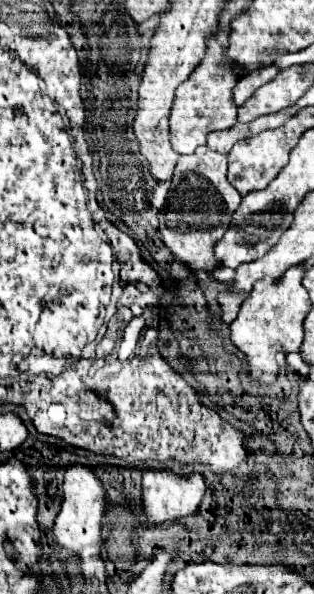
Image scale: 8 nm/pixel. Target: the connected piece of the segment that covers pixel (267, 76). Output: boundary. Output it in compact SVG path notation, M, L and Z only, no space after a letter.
M268 65L268 67L262 67L262 69L250 73L248 77L238 79L238 83L234 87L234 103L242 105L258 87L262 87L268 81L272 81L278 73L280 73L280 69L276 65Z

